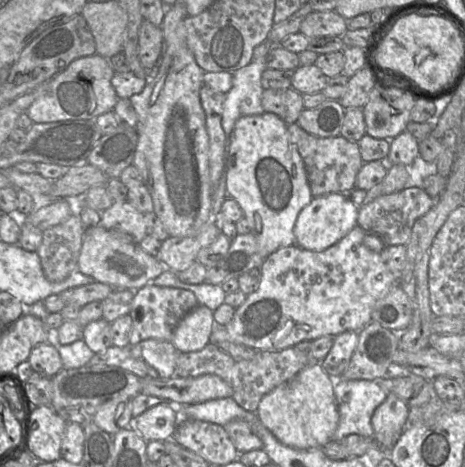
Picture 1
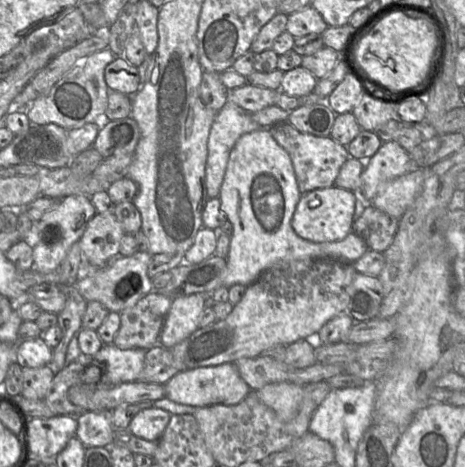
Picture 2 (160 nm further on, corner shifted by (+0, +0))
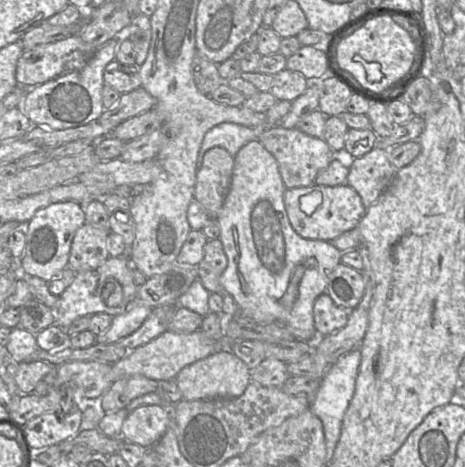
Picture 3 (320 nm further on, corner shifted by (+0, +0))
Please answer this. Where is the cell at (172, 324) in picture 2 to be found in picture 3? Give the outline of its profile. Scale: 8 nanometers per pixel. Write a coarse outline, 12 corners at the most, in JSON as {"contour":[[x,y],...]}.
{"contour":[[234,157],[220,276],[242,316],[315,341],[341,263],[293,229],[275,157]]}

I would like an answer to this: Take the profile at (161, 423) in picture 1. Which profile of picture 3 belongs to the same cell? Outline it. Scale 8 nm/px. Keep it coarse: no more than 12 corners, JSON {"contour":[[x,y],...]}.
{"contour":[[143,405],[128,414],[121,437],[142,447],[160,440],[168,409]]}

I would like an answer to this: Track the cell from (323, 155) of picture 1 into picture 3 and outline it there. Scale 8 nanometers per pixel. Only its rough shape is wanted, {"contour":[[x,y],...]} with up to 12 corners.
{"contour":[[257,129],[286,189],[315,184],[335,159],[323,138]]}

